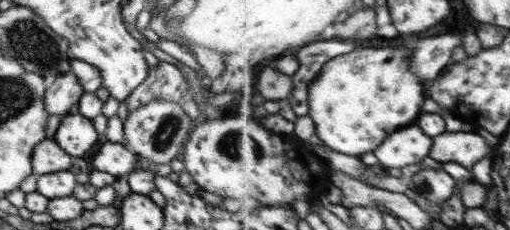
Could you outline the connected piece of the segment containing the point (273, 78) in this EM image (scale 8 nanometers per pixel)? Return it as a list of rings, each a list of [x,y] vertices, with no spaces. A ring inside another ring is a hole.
[[[273,63],[258,70],[254,96],[250,103],[256,101],[285,101],[294,89],[293,78],[275,68]]]

